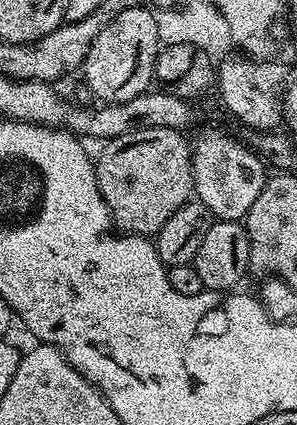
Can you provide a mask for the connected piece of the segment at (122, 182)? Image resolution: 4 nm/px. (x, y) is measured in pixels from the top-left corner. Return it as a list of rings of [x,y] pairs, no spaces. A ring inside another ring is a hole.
[[[140,128],[114,136],[102,145],[103,153],[94,161],[95,181],[101,198],[111,211],[112,221],[119,224],[124,233],[137,236],[154,237],[155,233],[169,222],[169,218],[182,204],[188,203],[193,196],[191,182],[191,144],[182,131],[174,128]]]

